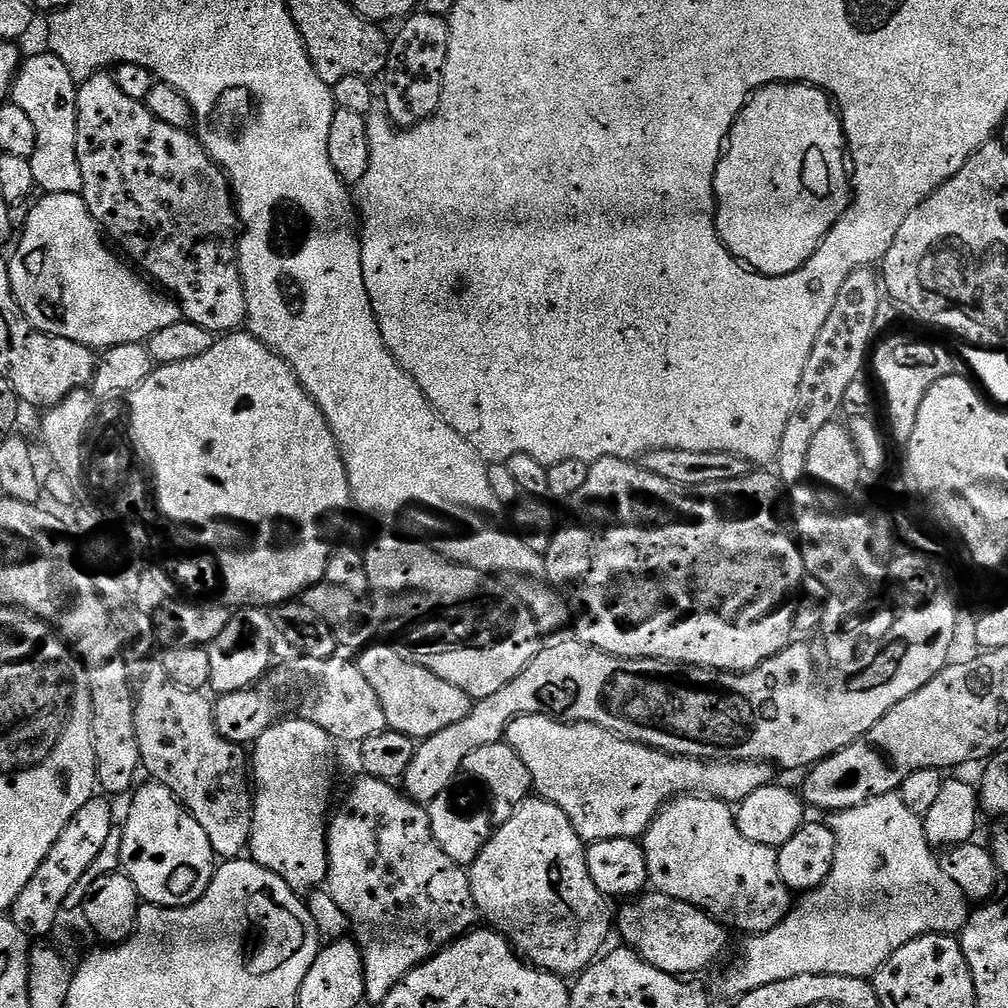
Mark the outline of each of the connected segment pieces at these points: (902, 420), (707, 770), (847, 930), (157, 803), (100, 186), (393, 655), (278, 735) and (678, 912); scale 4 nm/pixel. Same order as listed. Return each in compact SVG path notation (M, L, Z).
M900 334L892 336L889 340L881 339L876 346L874 360L874 380L884 391L884 404L888 407L888 428L892 431L894 439L900 446L907 445L910 434L914 434L914 426L918 422L918 409L922 406L922 398L926 398L925 388L934 386L945 373L953 368L952 360L941 352L940 349L916 347L907 344L908 336Z
M519 716L514 718L508 724L508 729L503 734L503 739L526 762L526 770L530 770L532 787L543 799L554 802L570 818L574 830L584 841L585 845L596 844L599 840L613 840L614 838L626 838L627 840L636 840L643 837L648 831L654 818L660 813L661 808L669 800L676 799L681 794L703 794L725 802L739 802L754 794L762 786L773 783L774 773L773 765L765 764L762 760L696 760L693 756L672 756L668 752L659 752L656 748L651 748L645 744L635 744L632 740L625 740L622 736L615 736L613 732L608 732L605 728L599 728L596 724L570 724L563 720L554 720L551 716Z
M891 792L873 800L867 800L862 806L854 806L850 810L831 813L830 827L836 839L836 857L834 858L834 866L830 870L830 874L818 887L813 888L811 892L803 893L795 901L792 911L788 913L785 920L778 926L774 926L774 930L752 934L745 939L748 941L745 942L744 949L741 950L740 957L736 960L736 969L724 980L724 992L728 996L732 996L731 998L739 998L746 995L747 992L753 992L762 986L770 986L774 982L786 982L790 978L802 978L803 976L845 976L846 978L868 980L869 978L875 977L877 970L895 952L902 950L902 946L914 942L919 936L929 934L956 934L968 923L970 901L964 897L962 890L958 890L956 883L950 882L950 878L946 878L946 874L940 865L940 860L938 856L935 856L937 853L934 851L933 845L928 843L928 839L924 833L923 819L916 816L914 810L909 810L906 807L906 802L902 802L899 794Z
M141 783L131 793L128 821L122 824L124 837L120 867L134 882L144 904L185 908L206 894L218 867L218 857L210 846L210 838L206 838L206 830L198 826L180 799L166 786L147 783Z
M101 70L89 80L79 81L76 113L82 195L96 223L113 241L116 239L124 247L123 255L137 269L147 273L165 293L174 297L183 319L214 334L239 329L248 319L238 255L241 222L236 215L236 201L224 169L213 160L207 147L191 136L193 133L189 129L167 124L150 111L145 101L124 94L111 71Z
M383 643L369 644L359 653L358 663L366 682L370 682L374 694L378 694L378 702L382 702L391 731L401 732L419 742L438 734L438 730L446 730L446 726L454 726L454 722L462 722L462 718L470 714L472 697L438 678L438 674L430 674L430 670L406 662L391 643Z
M281 719L256 739L250 752L254 781L250 859L278 874L297 894L311 894L328 878L328 825L336 752L332 735L313 720Z
M655 890L629 899L618 908L618 936L625 945L658 970L671 976L687 977L687 972L704 972L720 960L728 948L728 932L721 921L701 908L690 906L678 898L670 898Z

